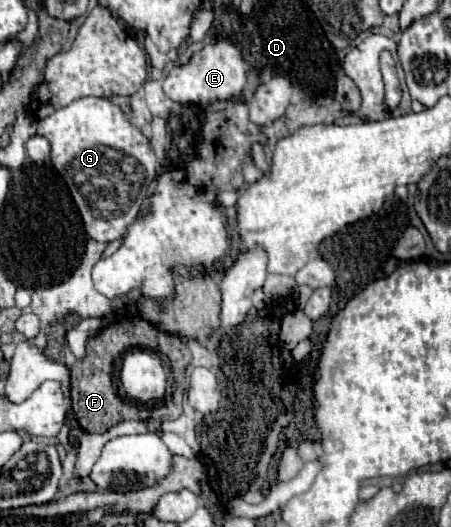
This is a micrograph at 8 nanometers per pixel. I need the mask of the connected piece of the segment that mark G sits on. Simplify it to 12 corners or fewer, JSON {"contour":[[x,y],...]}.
{"contour":[[110,98],[38,122],[86,234],[112,242],[156,174]]}

